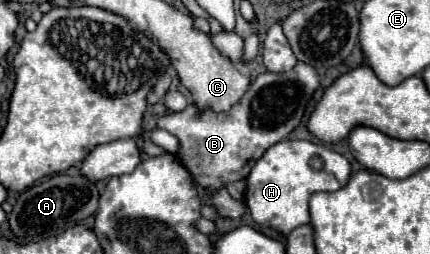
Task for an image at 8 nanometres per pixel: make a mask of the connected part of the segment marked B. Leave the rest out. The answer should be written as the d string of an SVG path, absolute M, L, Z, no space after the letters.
M297 62L297 66L285 74L259 74L243 98L227 112L213 112L209 108L199 110L191 102L185 110L159 118L157 128L167 130L179 140L175 158L187 168L193 184L197 188L215 190L221 184L245 180L259 156L263 156L263 152L273 144L285 140L301 124L309 100L317 88L317 70L309 64Z

